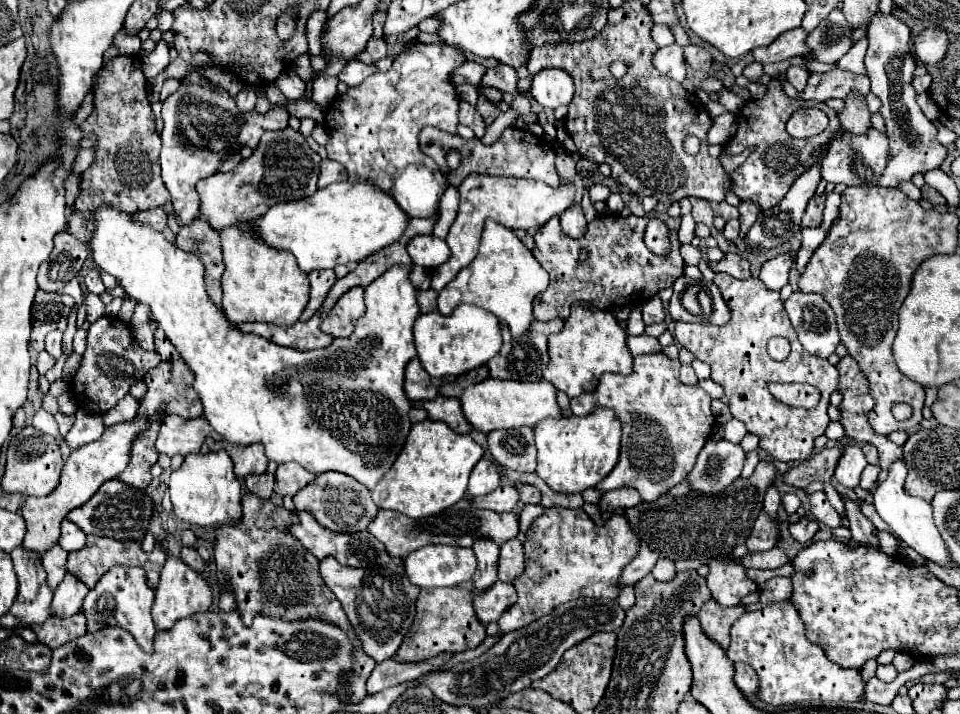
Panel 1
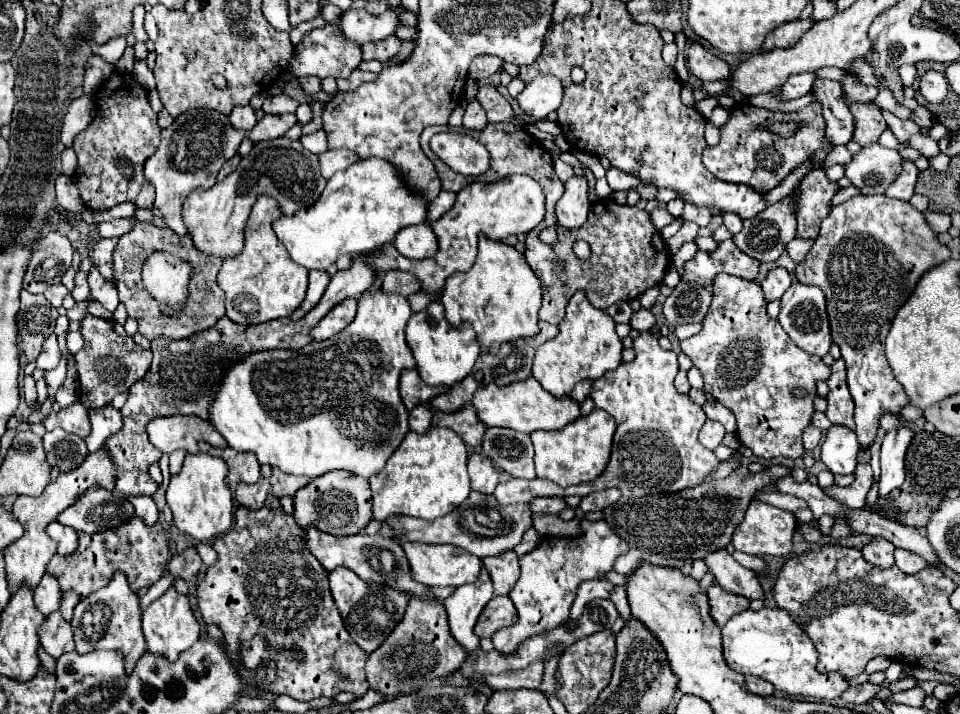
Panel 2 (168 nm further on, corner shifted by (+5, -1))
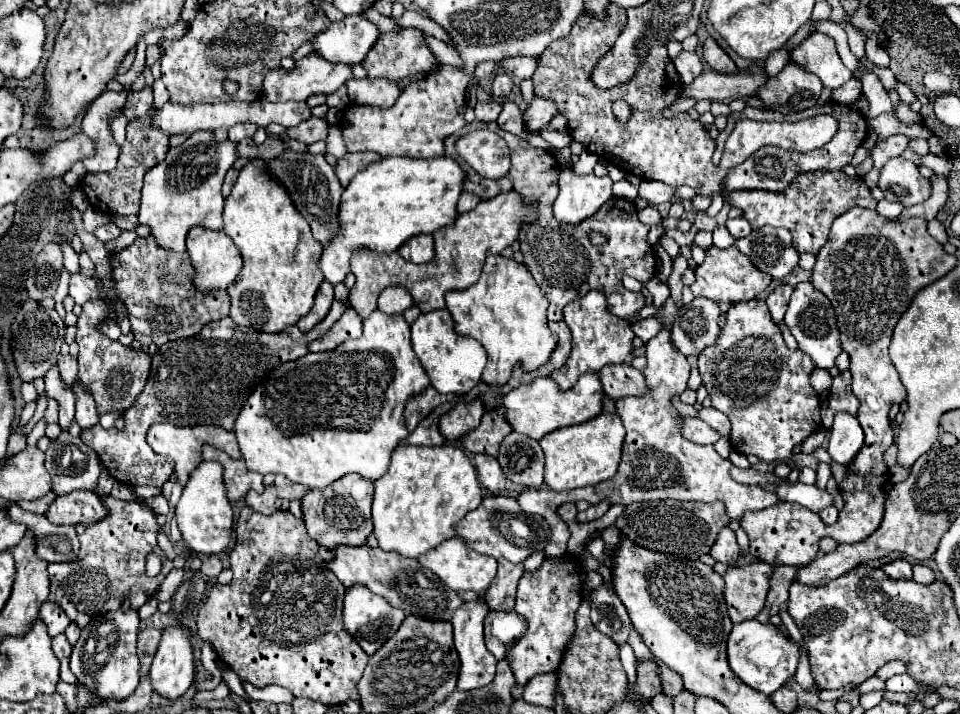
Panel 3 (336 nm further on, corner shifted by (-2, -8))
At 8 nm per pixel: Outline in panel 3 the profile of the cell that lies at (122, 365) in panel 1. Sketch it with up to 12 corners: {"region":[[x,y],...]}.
{"region":[[102,298],[78,318],[80,382],[98,414],[144,390],[150,354],[106,338]]}

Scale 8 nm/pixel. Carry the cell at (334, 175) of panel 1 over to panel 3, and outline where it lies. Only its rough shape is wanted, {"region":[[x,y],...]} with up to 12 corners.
{"region":[[374,152],[346,154],[338,160],[336,176],[346,186],[368,164],[382,156]]}

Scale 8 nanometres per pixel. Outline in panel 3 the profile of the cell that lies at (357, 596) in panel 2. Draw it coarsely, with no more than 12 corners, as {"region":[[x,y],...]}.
{"region":[[366,586],[344,598],[344,628],[372,656],[404,620]]}

